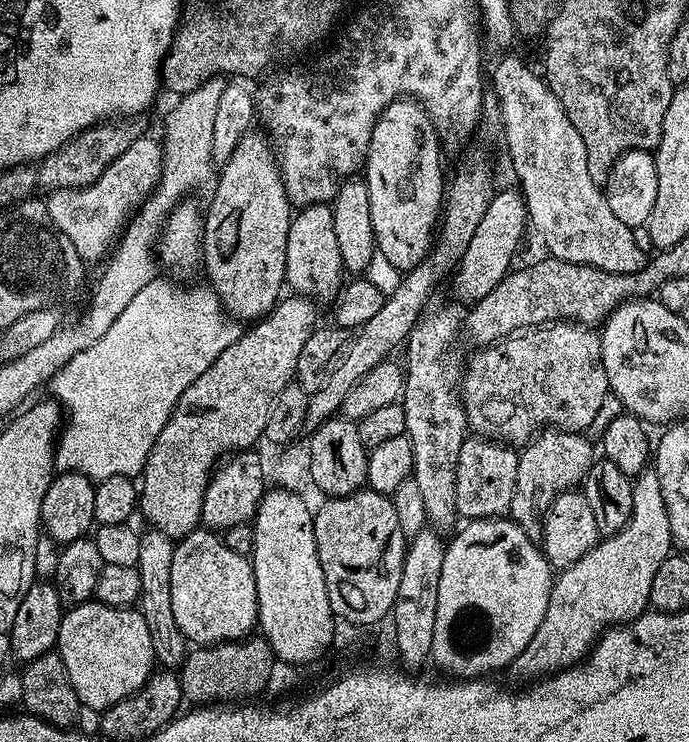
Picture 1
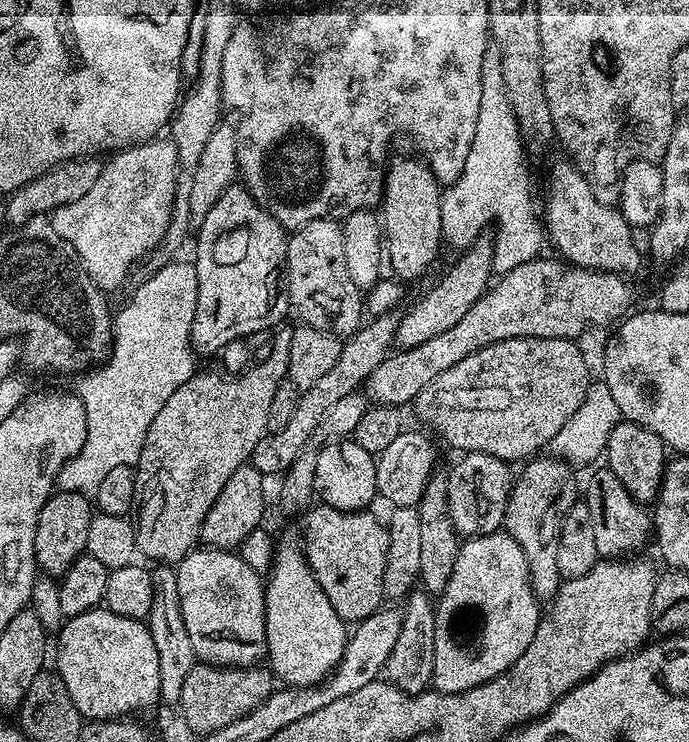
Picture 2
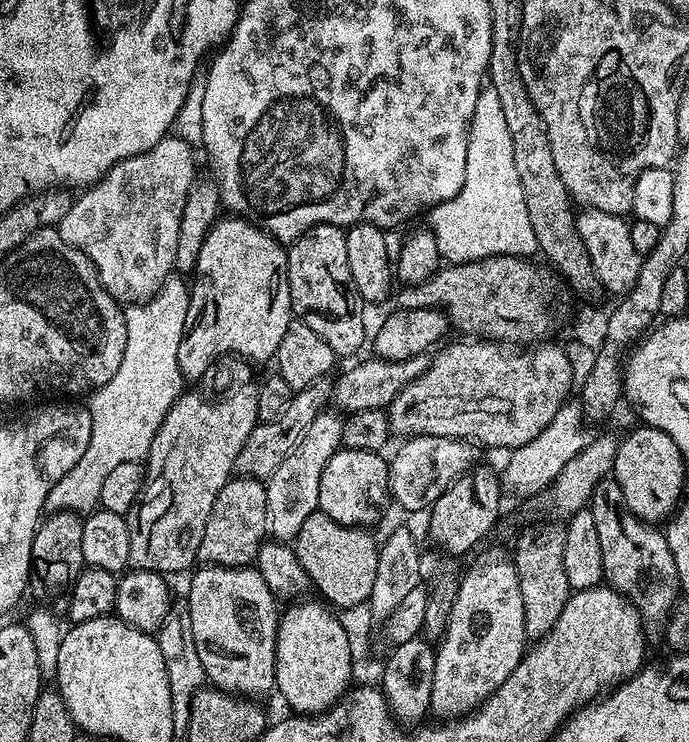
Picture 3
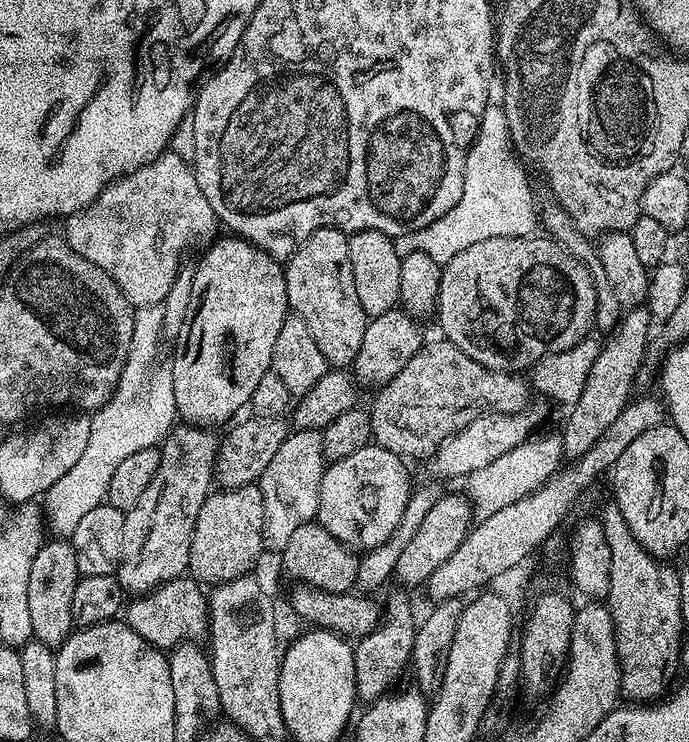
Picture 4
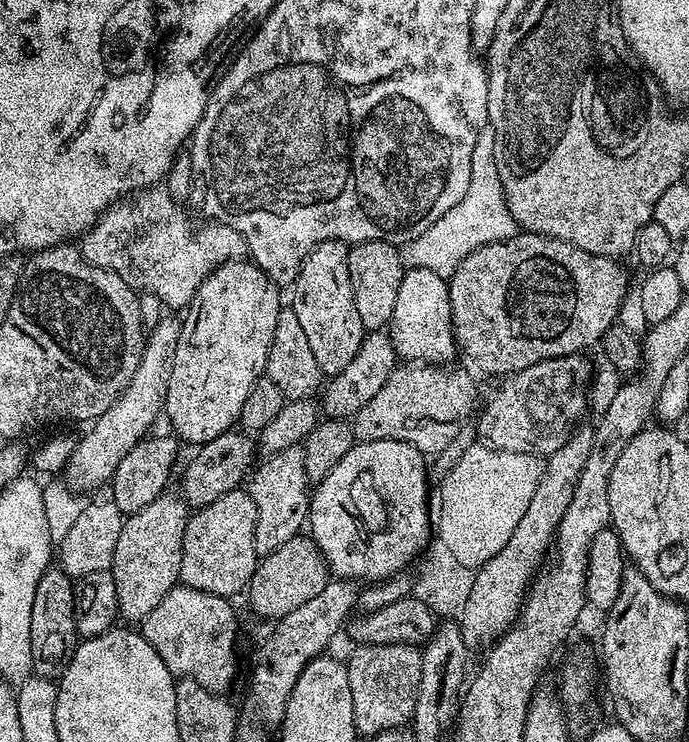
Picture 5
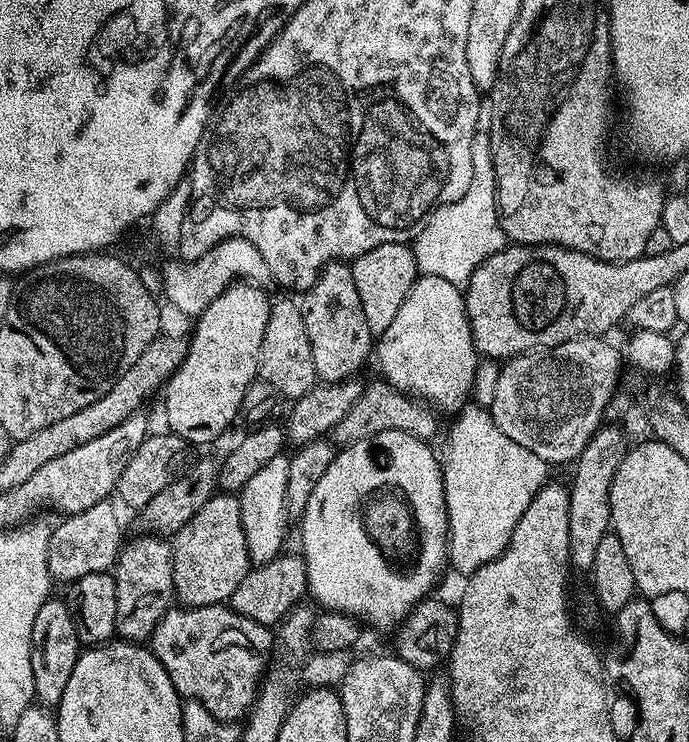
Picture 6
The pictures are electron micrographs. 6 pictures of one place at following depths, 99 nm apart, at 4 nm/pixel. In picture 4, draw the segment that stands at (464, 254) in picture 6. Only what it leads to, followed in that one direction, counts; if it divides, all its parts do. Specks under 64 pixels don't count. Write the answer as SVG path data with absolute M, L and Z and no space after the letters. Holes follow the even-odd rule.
M489 102L466 158L462 198L458 198L442 218L430 222L430 226L395 237L398 254L403 258L421 252L443 266L454 258L454 254L466 250L466 246L474 246L474 242L533 235L538 228L538 208L535 203L532 205L532 188L519 163L512 138L508 135L504 109L499 103Z

